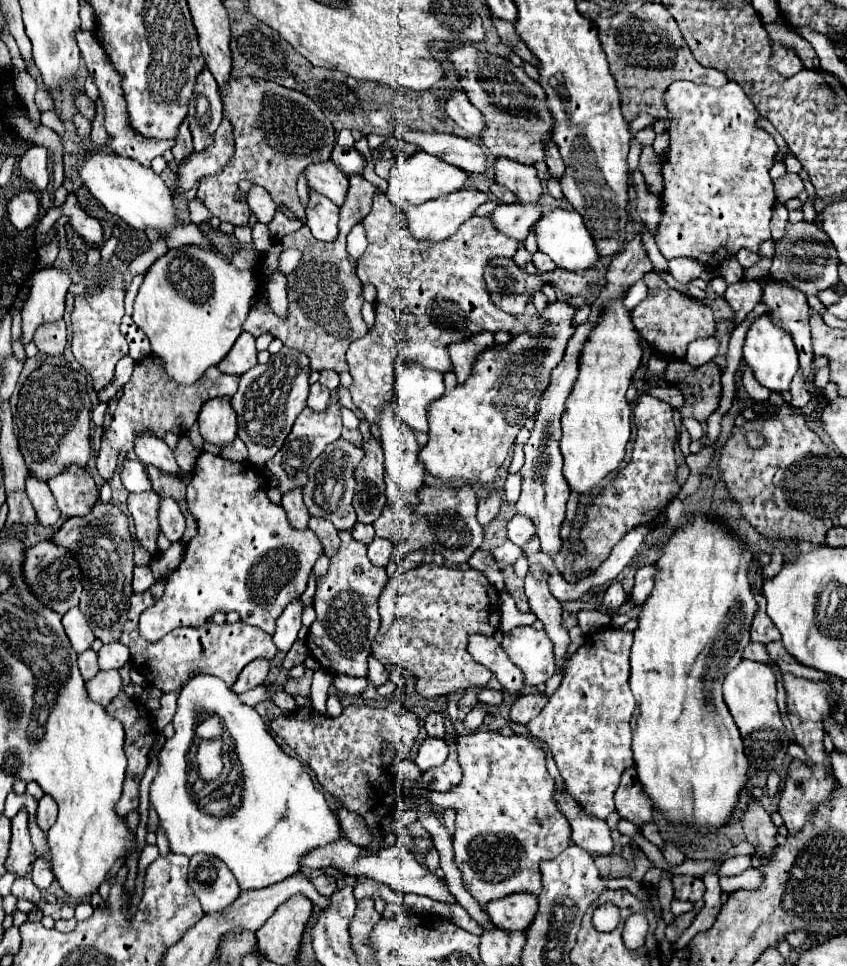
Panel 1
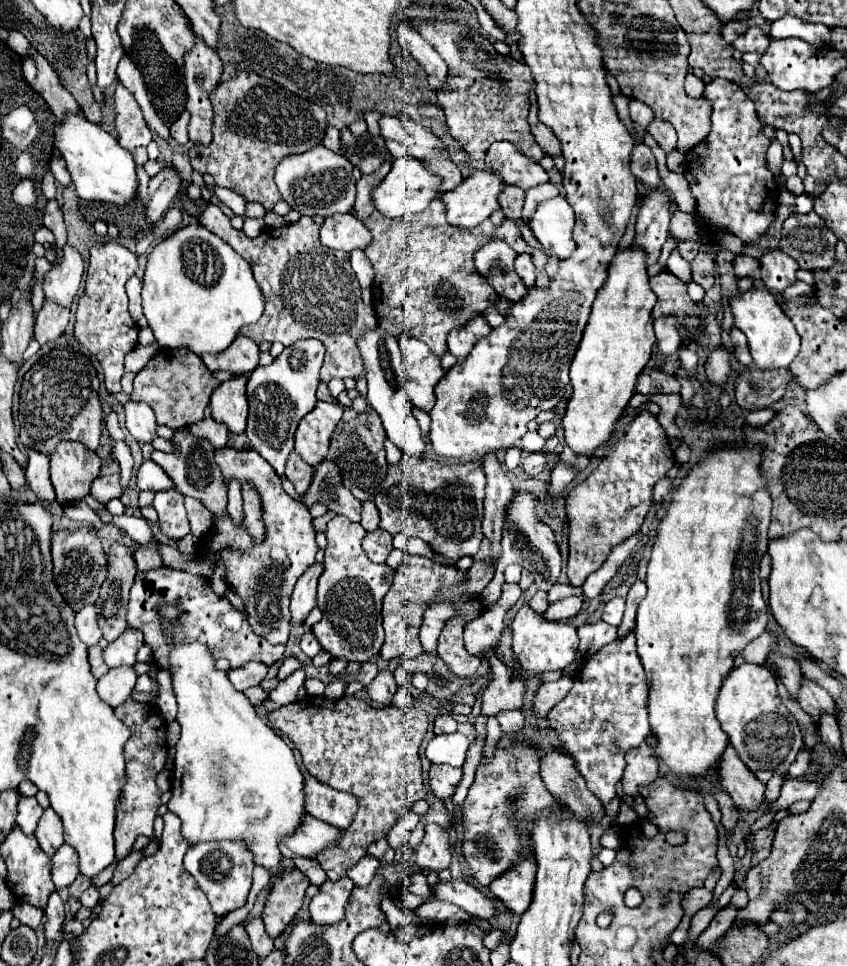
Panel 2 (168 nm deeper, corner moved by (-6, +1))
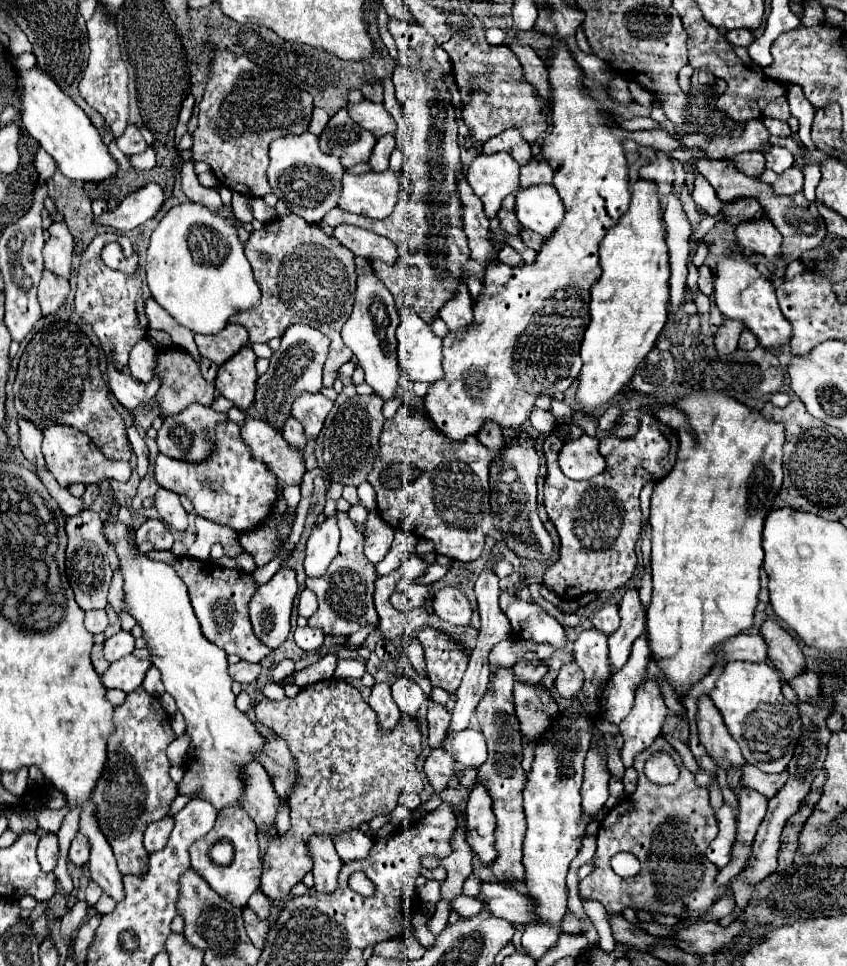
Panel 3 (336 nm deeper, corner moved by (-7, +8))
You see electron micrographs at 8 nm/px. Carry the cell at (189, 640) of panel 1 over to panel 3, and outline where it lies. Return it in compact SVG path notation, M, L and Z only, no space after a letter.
M159 550L147 552L147 558L161 560L175 568L179 578L189 588L191 604L193 604L193 610L201 624L201 630L211 642L221 646L227 654L237 654L241 660L247 660L247 662L261 662L263 658L271 656L273 650L267 648L263 642L259 642L259 638L253 634L253 628L251 628L247 604L249 604L249 598L255 594L257 584L251 580L249 574L245 574L241 570L219 568L219 566L211 564L209 560L195 560L189 556L177 558L167 550L165 552L159 552Z

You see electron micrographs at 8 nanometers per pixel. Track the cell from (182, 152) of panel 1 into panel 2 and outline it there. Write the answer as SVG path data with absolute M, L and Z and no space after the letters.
M184 111L184 113L170 125L170 135L172 135L180 145L186 145L186 143L188 143L188 121L190 121L190 113Z

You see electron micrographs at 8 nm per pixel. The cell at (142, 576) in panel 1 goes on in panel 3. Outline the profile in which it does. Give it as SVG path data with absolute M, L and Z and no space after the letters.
M161 520L143 522L135 532L135 540L141 554L147 554L149 550L171 550L173 546L173 536Z

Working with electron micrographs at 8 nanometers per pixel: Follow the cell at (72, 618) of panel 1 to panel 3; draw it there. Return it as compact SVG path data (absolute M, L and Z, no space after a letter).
M87 610L85 612L85 628L91 632L91 634L99 634L107 628L109 620L107 620L107 614L105 610Z

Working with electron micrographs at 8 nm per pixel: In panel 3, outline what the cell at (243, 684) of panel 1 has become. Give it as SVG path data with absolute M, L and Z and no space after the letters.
M237 662L237 664L229 664L229 674L233 680L247 684L247 682L255 682L257 676L261 672L261 664L251 664L251 662Z

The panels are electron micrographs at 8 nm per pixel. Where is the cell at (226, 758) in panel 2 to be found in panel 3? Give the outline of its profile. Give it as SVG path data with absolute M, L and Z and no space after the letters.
M107 518L105 524L107 538L115 544L121 560L129 614L141 624L153 666L159 668L165 690L175 698L179 712L185 716L185 734L191 738L191 744L185 774L179 782L179 794L193 800L207 800L215 810L241 806L243 784L247 778L245 768L251 762L259 762L257 752L263 750L267 738L257 730L251 718L235 706L227 654L203 636L189 602L187 586L175 570L165 562L149 560L139 552L133 554L129 548L127 528L121 522L113 524Z

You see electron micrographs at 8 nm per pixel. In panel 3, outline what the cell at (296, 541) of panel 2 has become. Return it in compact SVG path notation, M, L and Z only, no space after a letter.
M289 566L279 568L279 572L263 586L257 588L257 592L253 594L251 602L249 602L249 616L251 616L251 624L255 630L255 636L269 648L279 648L289 632L289 616L291 616L291 608L293 608L293 598L297 594L297 580L295 580L295 570Z

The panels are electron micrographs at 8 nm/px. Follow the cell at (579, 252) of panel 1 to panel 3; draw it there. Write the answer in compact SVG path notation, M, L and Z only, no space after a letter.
M531 186L517 194L515 200L515 212L519 222L541 234L543 238L549 238L563 222L565 206L555 190L555 186Z

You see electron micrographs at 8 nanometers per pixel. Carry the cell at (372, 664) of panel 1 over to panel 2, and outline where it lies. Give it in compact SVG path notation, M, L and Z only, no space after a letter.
M380 671L374 681L366 687L368 695L372 701L388 707L392 705L392 699L394 699L394 693L396 693L398 685L396 685L396 679L394 679L394 673L390 671Z

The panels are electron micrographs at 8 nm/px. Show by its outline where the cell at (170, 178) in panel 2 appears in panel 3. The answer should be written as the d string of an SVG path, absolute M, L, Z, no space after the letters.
M147 184L139 192L127 196L113 212L95 218L97 224L113 226L115 230L129 232L147 220L151 220L165 202L165 194L159 184Z

